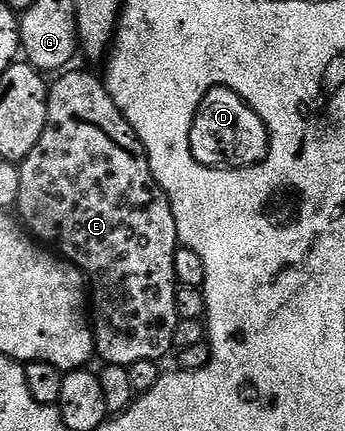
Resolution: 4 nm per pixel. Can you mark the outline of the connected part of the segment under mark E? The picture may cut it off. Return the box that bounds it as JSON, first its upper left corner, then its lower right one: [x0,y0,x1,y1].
[16,70,179,366]

